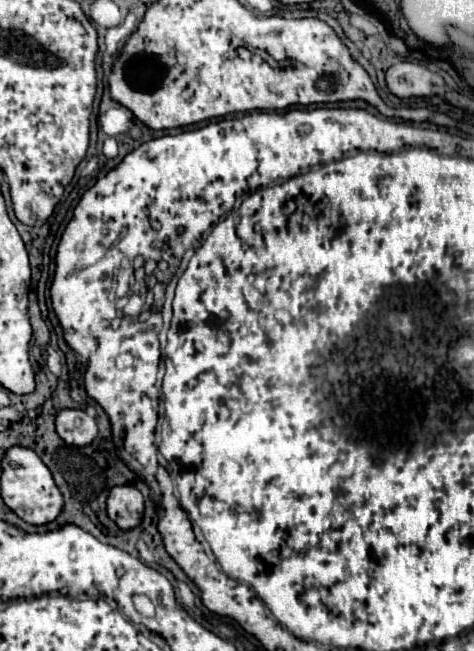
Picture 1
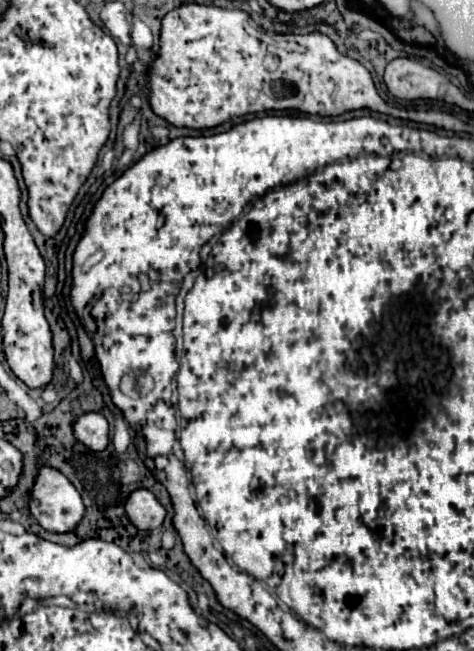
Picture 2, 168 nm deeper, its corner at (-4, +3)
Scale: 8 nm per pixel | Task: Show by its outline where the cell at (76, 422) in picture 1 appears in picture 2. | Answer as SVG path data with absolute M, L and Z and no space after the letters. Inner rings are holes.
M84 413L74 421L74 437L92 451L106 449L108 429L108 421L100 413Z

